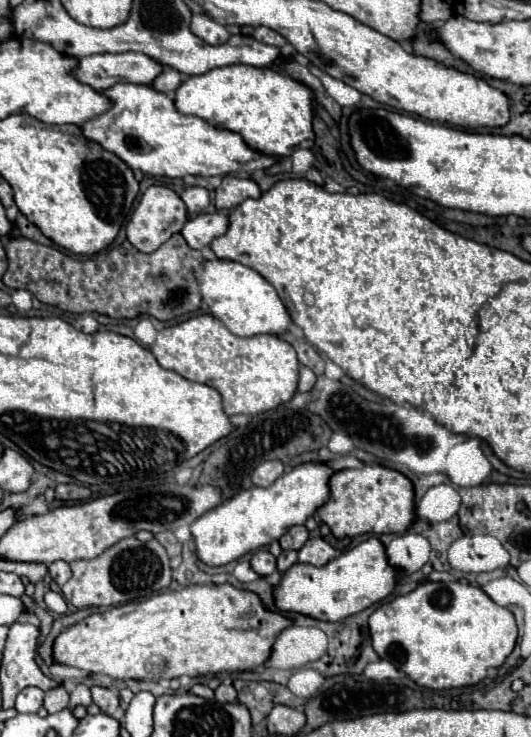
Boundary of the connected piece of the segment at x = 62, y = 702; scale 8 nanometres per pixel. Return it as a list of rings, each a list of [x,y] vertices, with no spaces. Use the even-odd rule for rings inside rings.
[[[58,685],[54,689],[48,689],[44,695],[44,707],[48,713],[58,713],[68,707],[68,691],[64,685]]]

